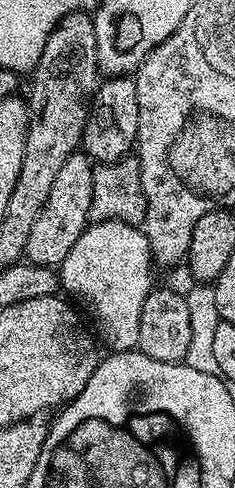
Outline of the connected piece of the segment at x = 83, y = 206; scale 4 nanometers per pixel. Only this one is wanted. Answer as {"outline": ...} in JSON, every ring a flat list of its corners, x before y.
{"outline":[[76,151,65,159,57,172,50,178,51,186,47,189,47,198,39,209,39,214,31,221,31,227,26,230,28,243,26,260,32,265,62,265,65,255,73,251,73,243,81,239,83,230,89,222,89,203,93,203,93,162,86,153]]}

